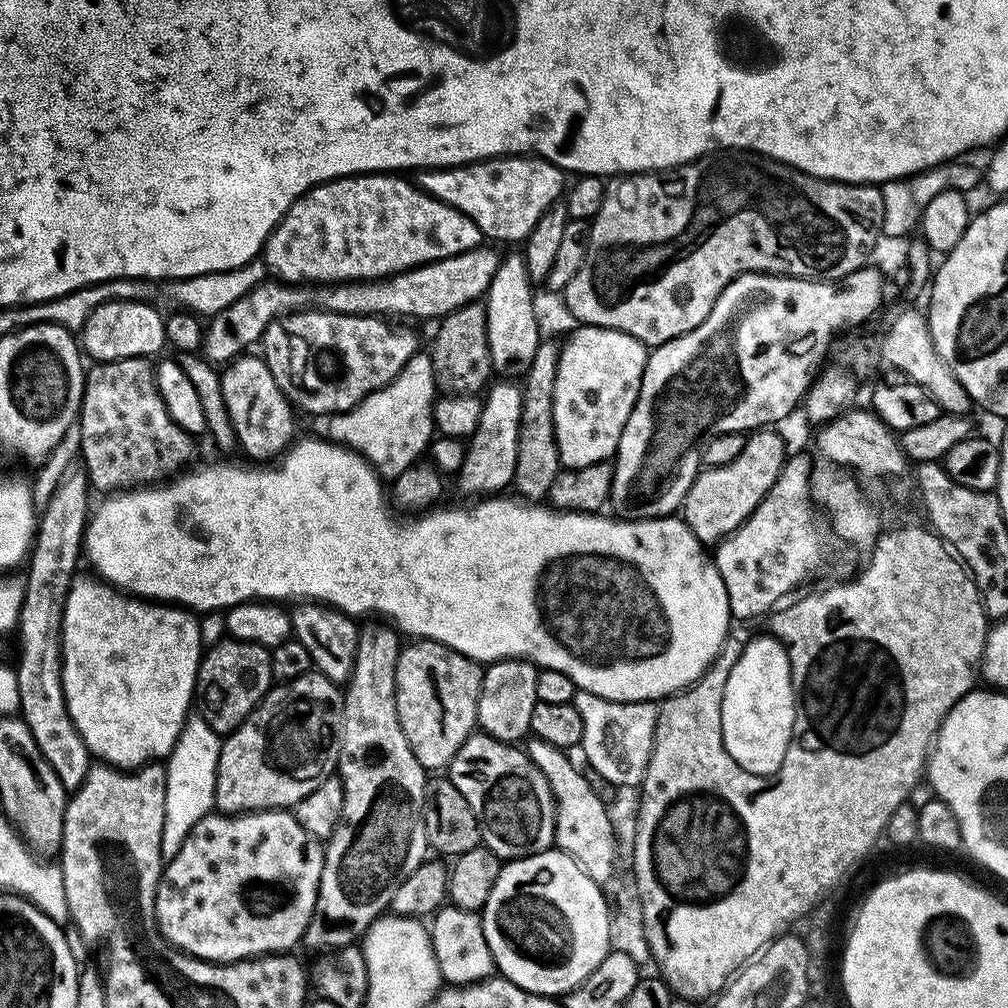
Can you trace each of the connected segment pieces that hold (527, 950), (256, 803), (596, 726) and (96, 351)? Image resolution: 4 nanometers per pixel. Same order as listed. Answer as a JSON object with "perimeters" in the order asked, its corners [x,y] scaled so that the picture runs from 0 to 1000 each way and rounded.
{"perimeters":[[[[557,843],[535,845],[529,849],[519,849],[513,853],[503,854],[494,867],[494,875],[490,875],[490,883],[486,883],[486,891],[482,891],[482,899],[478,902],[476,910],[478,923],[482,927],[482,935],[486,938],[488,954],[494,961],[495,967],[499,971],[510,974],[518,982],[549,990],[558,990],[565,982],[569,982],[574,976],[581,974],[581,970],[585,970],[585,966],[589,966],[589,962],[593,962],[597,950],[601,950],[606,941],[605,917],[607,910],[604,894],[603,897],[599,894],[599,885],[600,882],[596,878],[591,877],[590,874],[584,871],[582,865],[576,861],[574,854],[566,847]]],[[[313,665],[287,679],[274,679],[266,684],[249,710],[241,714],[231,726],[221,731],[214,769],[213,805],[228,810],[239,806],[269,806],[293,803],[304,788],[315,784],[323,772],[334,765],[339,744],[341,723],[341,688],[338,680]]],[[[572,686],[569,697],[573,708],[577,708],[577,743],[581,758],[616,783],[630,783],[638,778],[647,747],[647,733],[651,727],[652,699],[647,696],[614,698],[576,686]]],[[[107,296],[101,304],[97,304],[93,308],[93,312],[89,312],[89,315],[85,317],[78,330],[77,337],[82,348],[92,358],[100,361],[121,355],[158,354],[160,352],[158,349],[164,348],[165,345],[164,314],[161,310],[159,313],[158,305],[147,300],[142,301],[138,302],[135,298]]]]}

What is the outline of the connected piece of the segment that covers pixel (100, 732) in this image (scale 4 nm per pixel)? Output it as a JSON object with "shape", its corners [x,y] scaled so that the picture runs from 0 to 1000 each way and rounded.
{"shape":[[[80,570],[71,576],[62,613],[62,665],[60,668],[65,688],[65,700],[69,704],[69,712],[73,712],[73,720],[77,720],[77,728],[83,733],[88,746],[96,755],[124,764],[134,764],[143,761],[144,758],[162,755],[173,744],[179,726],[183,722],[183,715],[188,709],[187,701],[191,701],[192,698],[194,670],[198,664],[200,650],[198,615],[189,606],[178,601],[132,593],[112,583],[110,579],[104,579],[98,573],[92,573],[90,570],[87,570],[88,572],[82,571]]]}

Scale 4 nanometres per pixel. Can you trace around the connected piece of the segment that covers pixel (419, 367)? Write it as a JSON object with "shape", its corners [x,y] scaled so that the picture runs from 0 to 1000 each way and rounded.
{"shape":[[[414,348],[413,354],[407,359],[403,359],[403,363],[399,363],[399,367],[383,384],[359,395],[359,399],[355,399],[355,403],[324,414],[324,436],[328,437],[330,440],[337,440],[340,444],[346,444],[349,448],[361,453],[382,477],[388,478],[395,470],[399,470],[399,466],[412,460],[426,447],[431,436],[429,402],[433,400],[434,396],[435,386],[431,375],[429,354],[424,348]]]}

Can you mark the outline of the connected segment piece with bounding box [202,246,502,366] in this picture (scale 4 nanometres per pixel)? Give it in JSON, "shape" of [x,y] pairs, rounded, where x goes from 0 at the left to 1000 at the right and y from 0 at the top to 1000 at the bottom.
{"shape":[[[477,244],[453,254],[417,262],[414,266],[404,266],[401,270],[395,270],[379,278],[316,284],[263,280],[248,288],[248,292],[244,292],[236,300],[229,302],[224,309],[205,318],[200,349],[211,362],[225,362],[235,353],[245,350],[249,346],[246,345],[249,341],[257,342],[263,327],[273,317],[293,310],[307,308],[344,313],[414,313],[417,317],[425,317],[428,313],[439,315],[458,304],[473,301],[483,291],[486,280],[490,280],[490,272],[496,264],[497,257],[497,251]]]}

